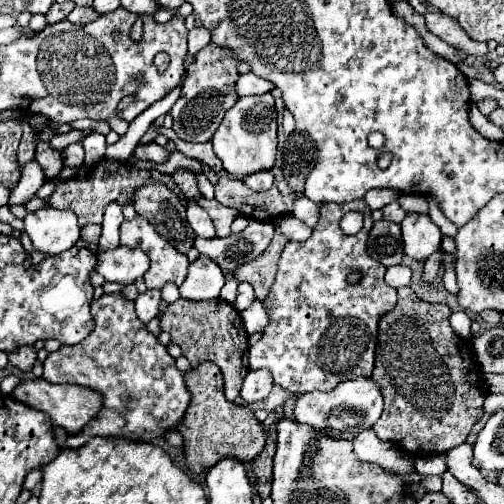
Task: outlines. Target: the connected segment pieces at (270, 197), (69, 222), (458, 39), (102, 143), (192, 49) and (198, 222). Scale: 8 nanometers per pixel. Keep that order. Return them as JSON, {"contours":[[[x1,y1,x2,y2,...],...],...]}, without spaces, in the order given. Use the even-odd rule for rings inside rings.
{"contours":[[[220,177,216,185,216,199,222,205,228,205,236,209,240,215,248,219,260,219,260,221,272,221,286,215,286,205,282,201,282,195,276,187,268,191,252,191,244,185,240,179]],[[44,207,24,217,24,233,30,237,36,251,44,255,58,255,80,239,80,225,76,213]],[[428,11,424,15,424,21,426,21,426,29,430,33,434,33,442,41,450,43,458,51,462,51,462,53,476,53,476,55,488,53,486,43,476,43,470,37,466,37,464,29,452,17,448,17,448,15,440,13,440,11]],[[94,131,88,137,84,137,80,143,84,145,84,151,86,151,86,161,84,161,86,167,92,167,92,163,102,159,102,149,106,147,106,137,102,133]],[[202,25,194,27,190,33,188,33,188,53,190,55,196,55,202,47,206,47,210,43,210,33,208,29,204,29]],[[188,201,186,213,188,213,188,223,196,235,200,235,200,237,214,237,216,235,208,213,204,209,200,209,200,205,196,205,194,201]]]}

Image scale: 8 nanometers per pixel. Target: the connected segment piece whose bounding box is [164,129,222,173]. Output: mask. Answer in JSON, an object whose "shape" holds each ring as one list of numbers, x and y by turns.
{"shape":[[164,129,164,135,166,135,170,141,176,143,176,149,178,149,182,155,186,155,186,157,190,157,190,159,196,159,196,161,200,161,200,163,204,163,204,165,208,165,214,173,220,173,220,171,222,171,222,163,220,163,220,159,214,157,214,151,212,151,212,143,210,143,210,141,204,143,204,145,184,143,182,139,178,139,178,135,174,133,174,129]]}

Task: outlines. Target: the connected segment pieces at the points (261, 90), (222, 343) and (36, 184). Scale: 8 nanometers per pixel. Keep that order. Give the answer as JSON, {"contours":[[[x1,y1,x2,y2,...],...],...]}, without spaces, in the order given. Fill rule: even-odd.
{"contours":[[[246,73,246,75,240,75,238,83,236,83,236,91,240,97,244,95,264,95,264,93,270,93,274,89,274,85,254,73]],[[180,299,164,311,160,317,162,331,170,333,172,343,176,343,182,349,182,355,192,363,192,367,198,367,204,361,212,361,220,367,224,381,226,381,226,399,234,401,240,395,242,381,246,377,248,369,248,333,244,329,240,313,222,299,212,301,188,301]],[[34,159,30,163,26,163,24,173,20,183,12,189,10,201,8,203,26,203,28,199,34,197,34,193,44,185,46,177,44,177,44,169,40,169,40,163,36,163]]]}

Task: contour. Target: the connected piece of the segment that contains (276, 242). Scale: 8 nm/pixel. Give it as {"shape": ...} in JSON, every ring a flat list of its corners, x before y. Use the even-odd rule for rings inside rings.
{"shape":[[276,229,274,239,268,245,268,249,258,259,254,259,248,265,242,265,240,269,234,271,238,281,248,281,254,287,254,293,256,293,258,301,264,301,268,297,268,289,270,289,270,285,274,281,280,253,282,253,282,249,284,249,284,245,288,241,290,239,284,237,280,229]]}

